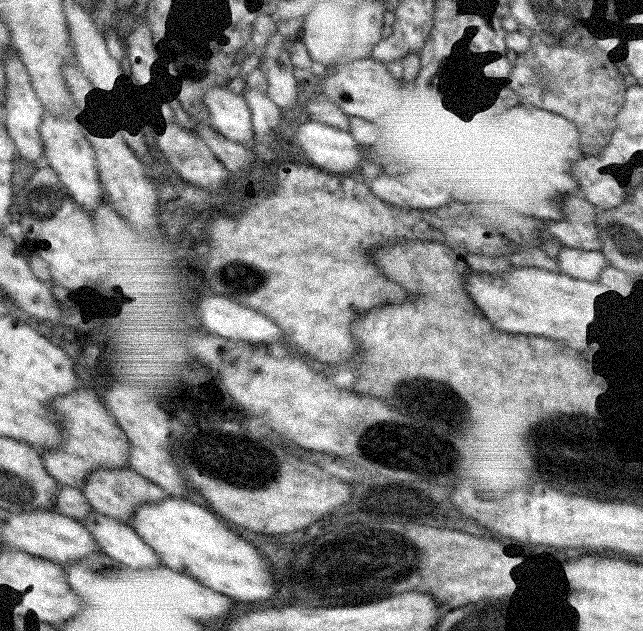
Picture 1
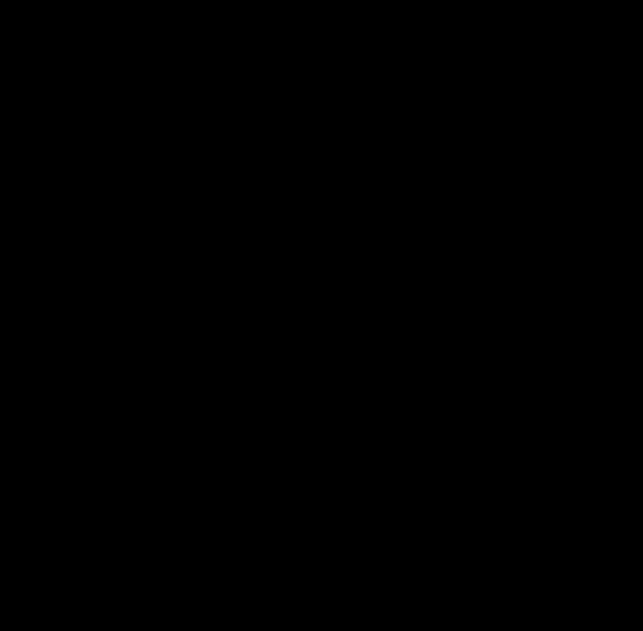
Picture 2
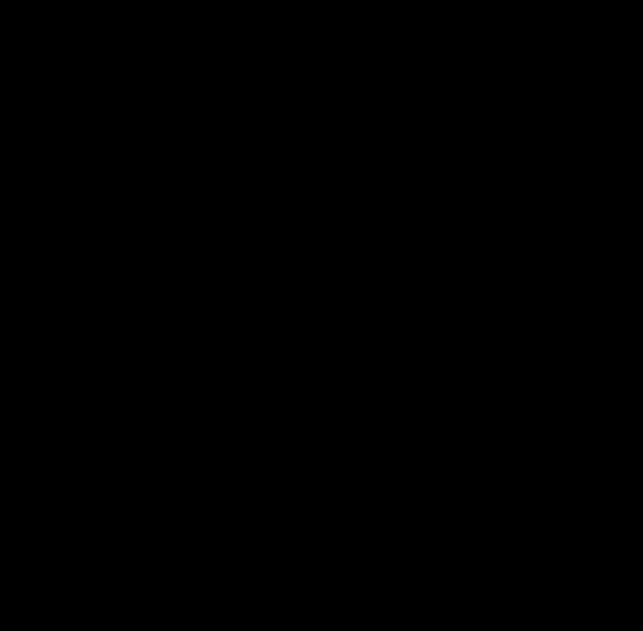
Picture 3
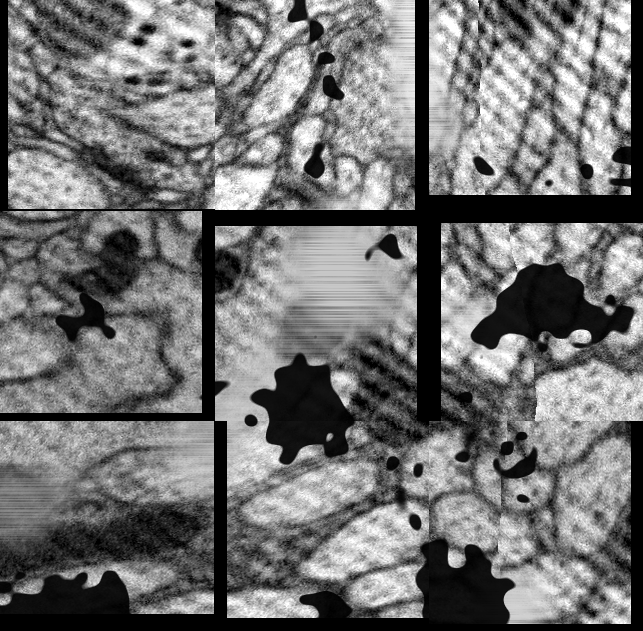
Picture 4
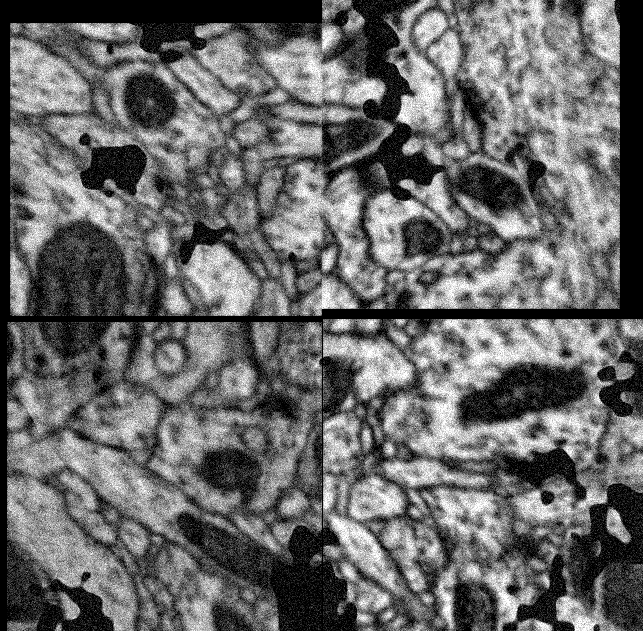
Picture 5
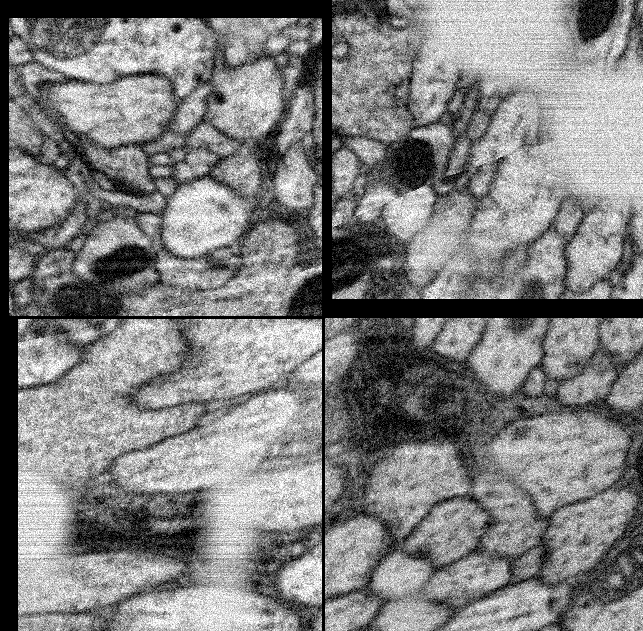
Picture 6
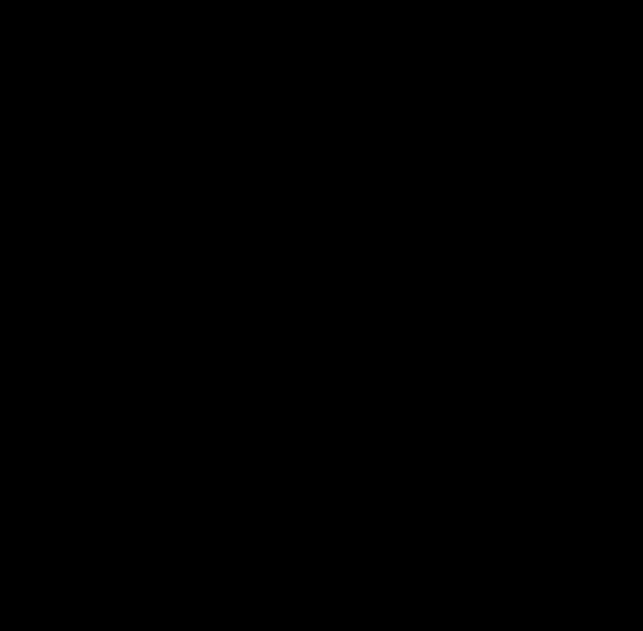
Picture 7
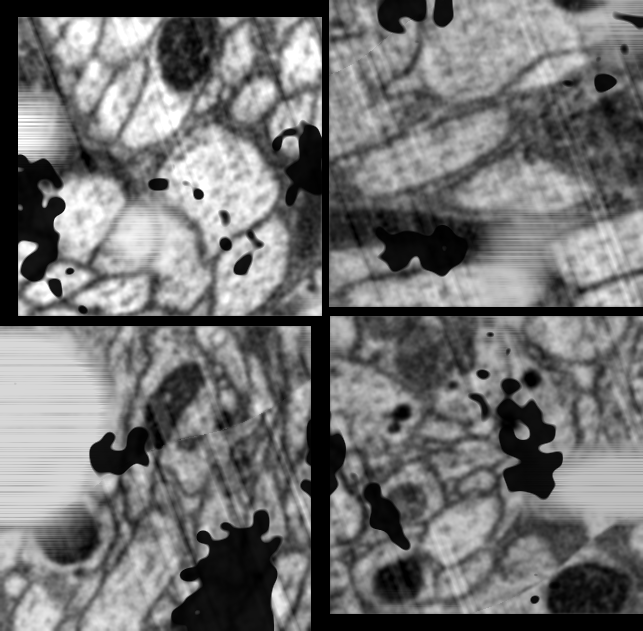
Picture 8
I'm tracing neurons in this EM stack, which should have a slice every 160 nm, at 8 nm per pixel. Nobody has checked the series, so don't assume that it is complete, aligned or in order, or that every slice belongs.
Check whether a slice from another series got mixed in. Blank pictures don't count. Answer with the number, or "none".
5

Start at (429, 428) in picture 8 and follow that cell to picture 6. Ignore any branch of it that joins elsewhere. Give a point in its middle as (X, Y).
(191, 113)

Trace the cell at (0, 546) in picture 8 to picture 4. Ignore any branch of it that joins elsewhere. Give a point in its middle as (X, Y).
(348, 176)

